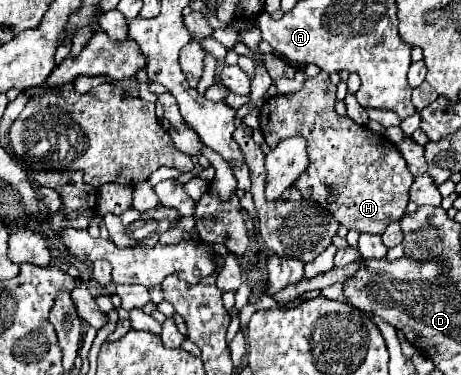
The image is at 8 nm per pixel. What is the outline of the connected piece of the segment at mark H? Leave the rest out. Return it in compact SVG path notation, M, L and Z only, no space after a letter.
M319 72L319 76L307 78L303 88L295 94L271 96L269 100L265 100L259 118L261 132L271 148L275 148L279 140L291 136L301 136L307 140L309 168L291 186L295 186L303 198L311 198L321 204L327 212L335 216L339 224L357 232L383 234L391 222L399 222L399 218L405 216L405 208L409 204L409 188L413 182L405 158L385 136L377 136L367 126L359 126L351 118L343 118L335 112L335 86L331 84L329 74Z

